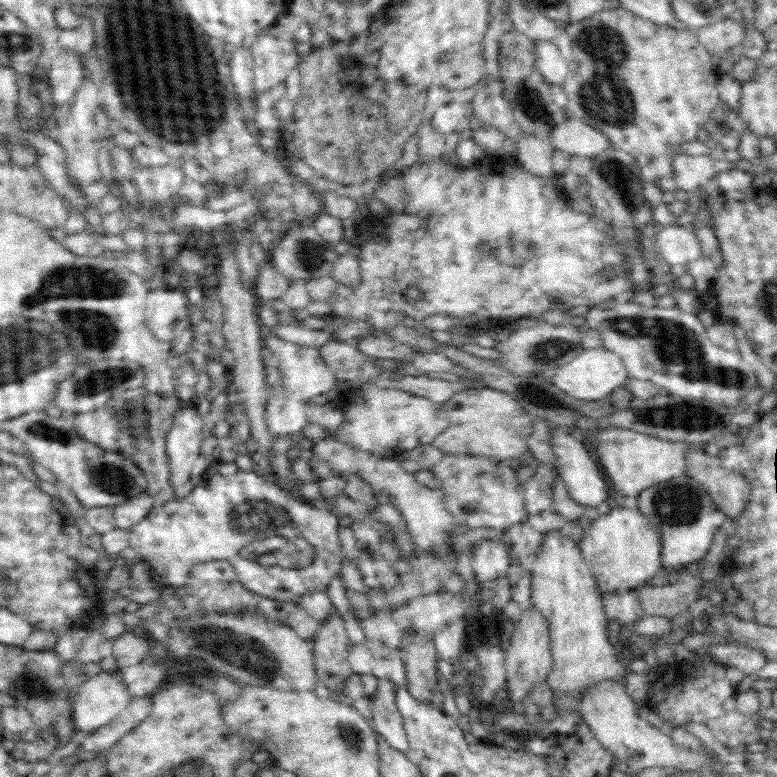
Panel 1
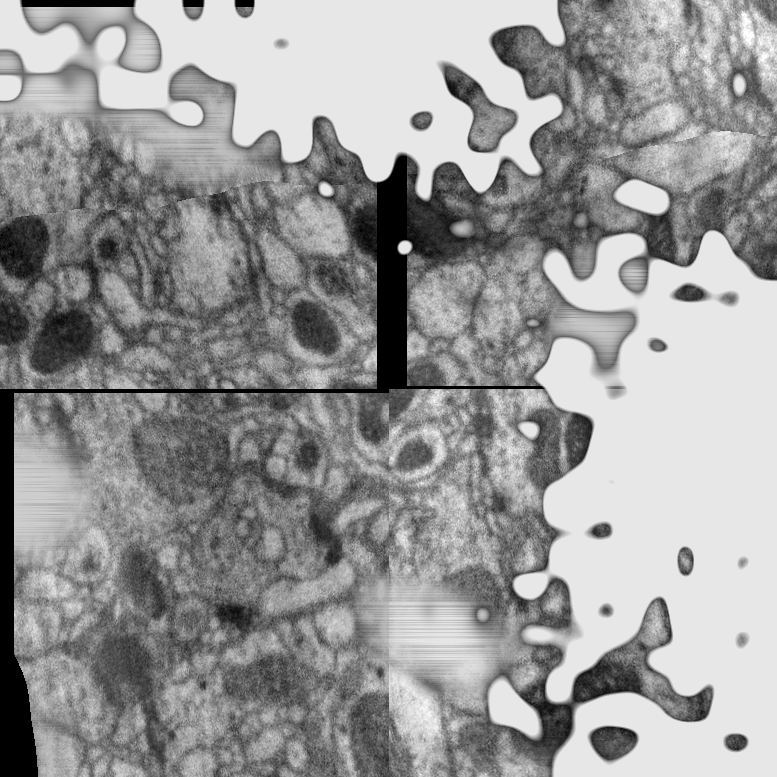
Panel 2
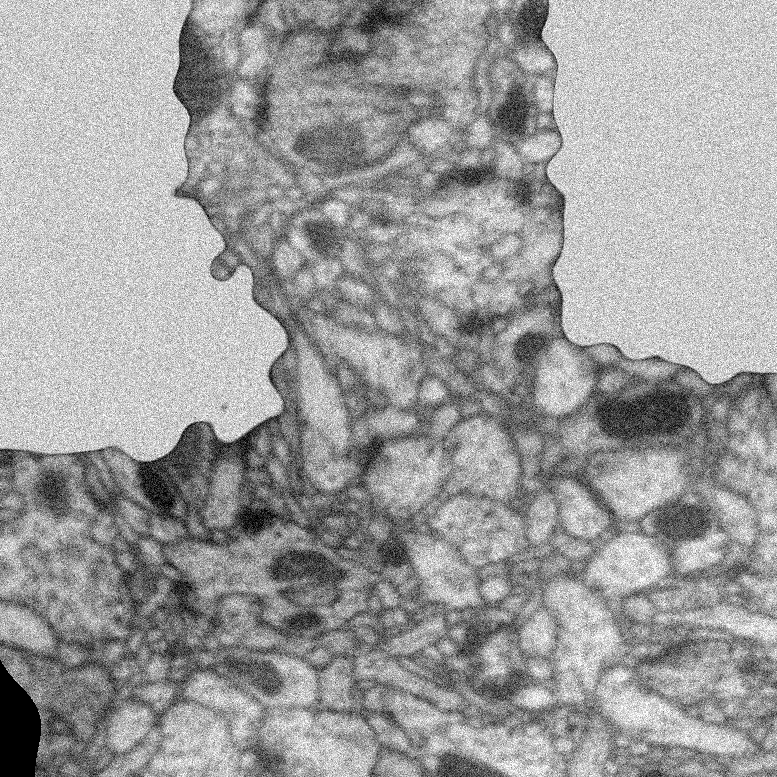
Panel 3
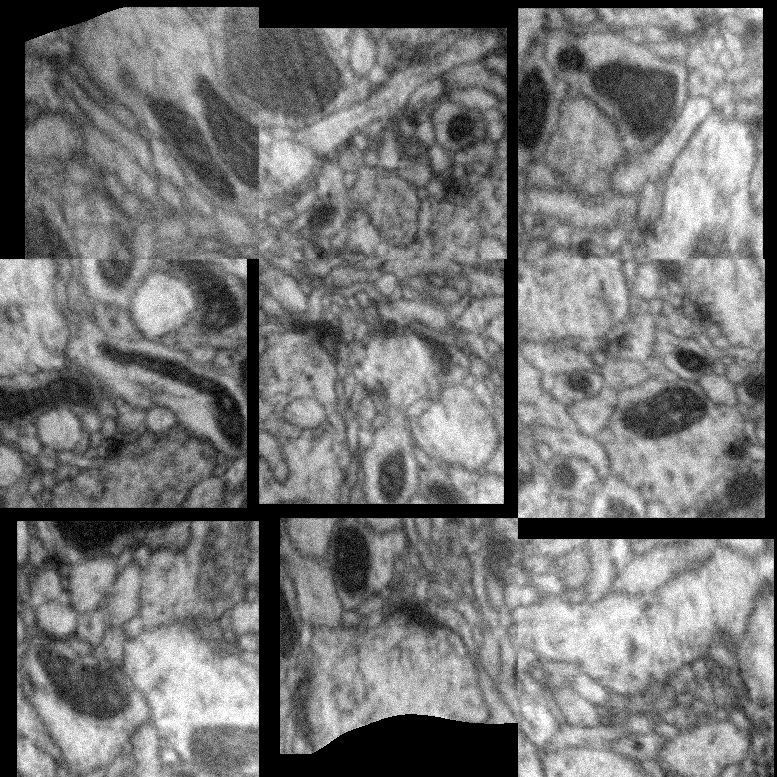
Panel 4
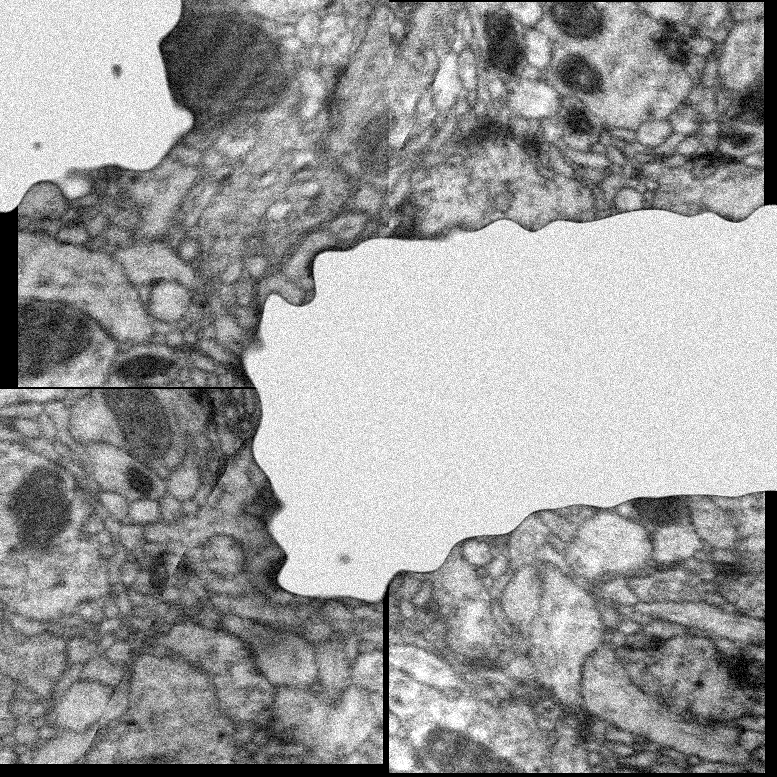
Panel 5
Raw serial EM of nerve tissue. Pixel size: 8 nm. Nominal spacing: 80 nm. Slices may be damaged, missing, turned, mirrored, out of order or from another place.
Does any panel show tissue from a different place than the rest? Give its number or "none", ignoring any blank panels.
none

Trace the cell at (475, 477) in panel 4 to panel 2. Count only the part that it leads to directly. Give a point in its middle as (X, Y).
(513, 183)

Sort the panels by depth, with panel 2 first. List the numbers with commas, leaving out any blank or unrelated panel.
2, 5, 3, 1, 4

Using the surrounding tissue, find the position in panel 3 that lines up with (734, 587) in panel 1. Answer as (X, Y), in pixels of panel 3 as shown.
(741, 591)

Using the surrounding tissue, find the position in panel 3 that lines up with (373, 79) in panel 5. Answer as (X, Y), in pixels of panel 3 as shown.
(296, 90)

